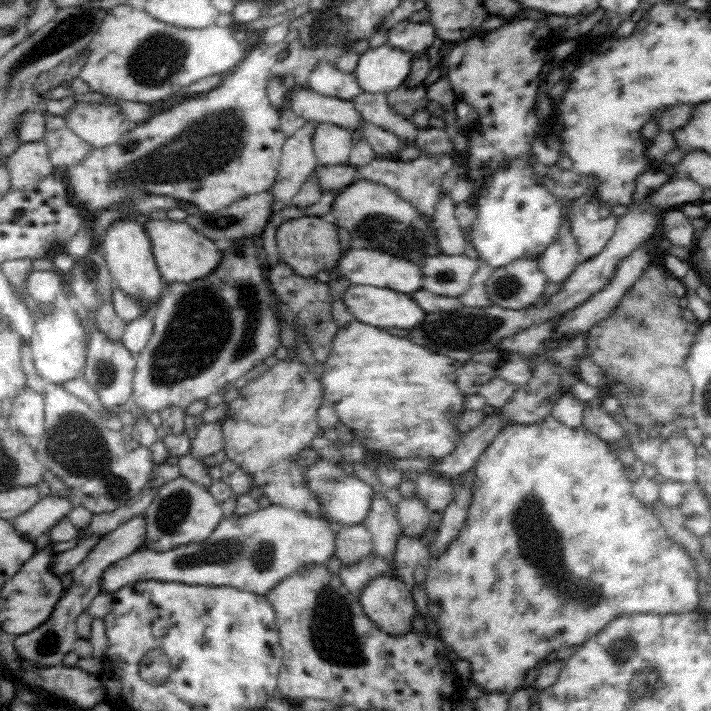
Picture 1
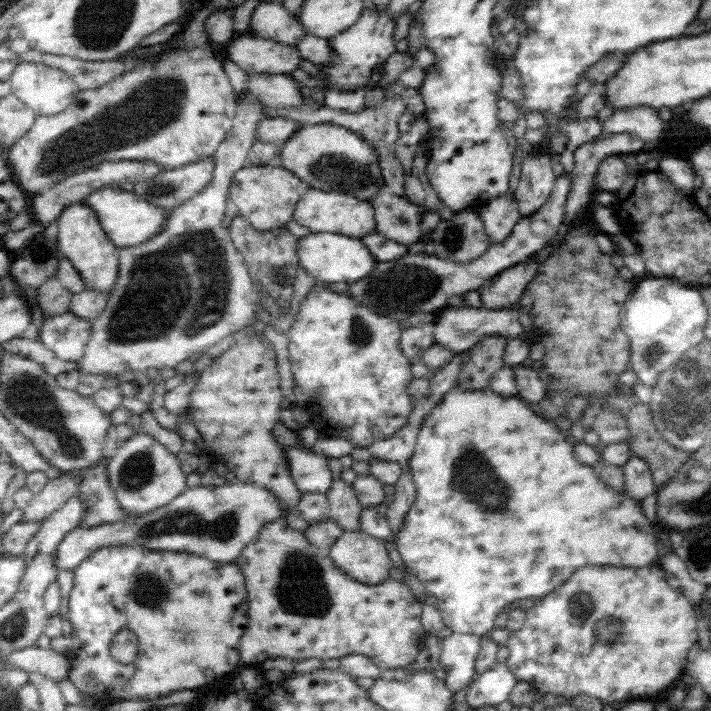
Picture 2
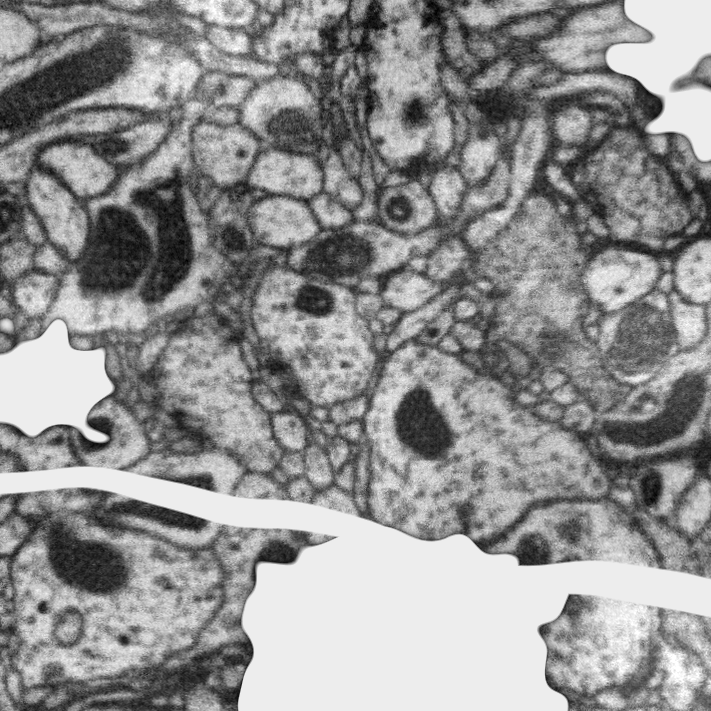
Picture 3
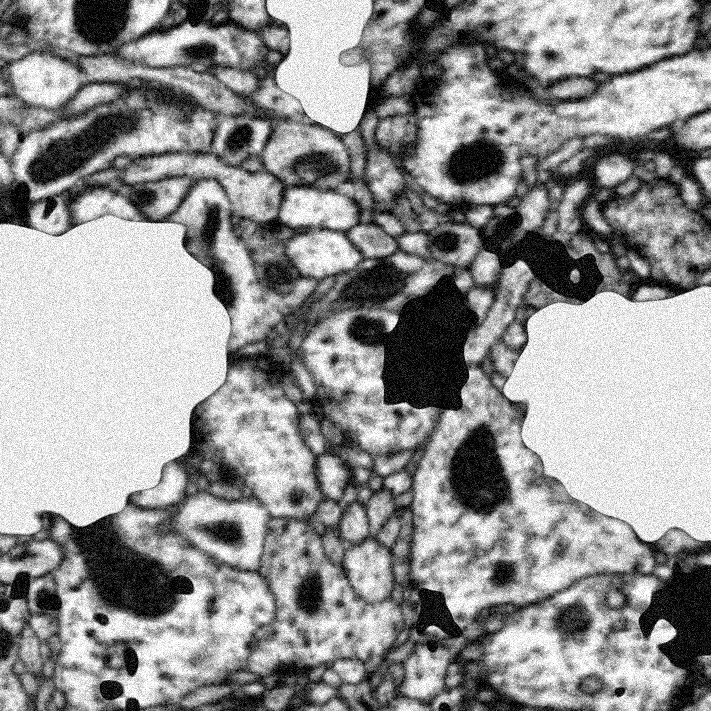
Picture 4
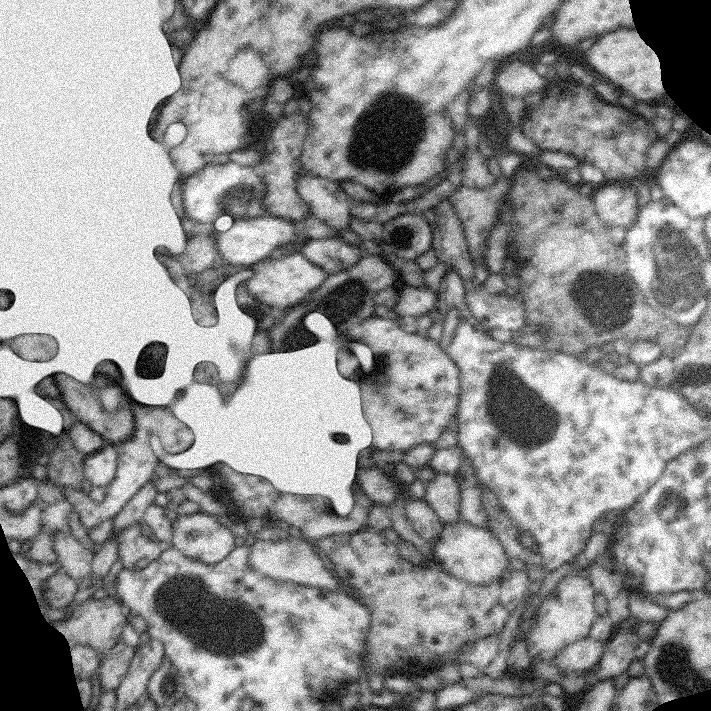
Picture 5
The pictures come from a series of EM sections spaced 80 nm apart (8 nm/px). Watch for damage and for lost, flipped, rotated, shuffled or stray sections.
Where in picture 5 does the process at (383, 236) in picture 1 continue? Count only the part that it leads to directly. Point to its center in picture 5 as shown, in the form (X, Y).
(221, 195)

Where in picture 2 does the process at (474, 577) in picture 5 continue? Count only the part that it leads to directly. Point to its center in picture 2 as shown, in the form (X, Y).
(366, 559)

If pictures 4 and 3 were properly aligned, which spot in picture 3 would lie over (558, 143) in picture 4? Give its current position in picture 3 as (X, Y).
(497, 88)

